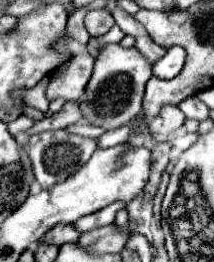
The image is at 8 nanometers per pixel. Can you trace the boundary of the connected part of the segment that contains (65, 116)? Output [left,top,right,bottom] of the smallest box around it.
[29,102,81,134]

